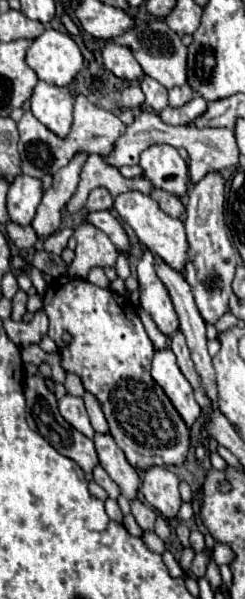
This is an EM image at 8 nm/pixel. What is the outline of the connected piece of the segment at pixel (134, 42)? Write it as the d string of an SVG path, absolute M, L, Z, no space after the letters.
M152 19L152 21L138 21L134 31L126 31L126 35L120 35L114 39L116 43L122 43L132 49L134 57L138 59L144 75L156 79L166 89L186 85L186 45L170 31L164 19Z

